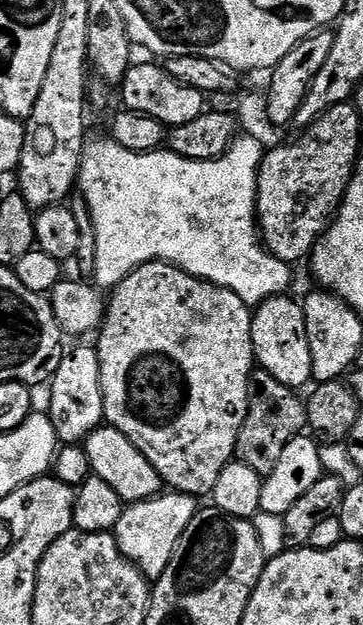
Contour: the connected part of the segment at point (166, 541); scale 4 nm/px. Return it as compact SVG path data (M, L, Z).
M162 492L155 498L148 498L142 502L128 503L122 509L121 515L119 516L119 524L115 524L115 528L111 532L114 540L119 544L119 552L121 555L132 566L139 568L146 578L150 580L161 578L163 572L167 572L167 564L171 564L171 556L175 556L175 548L179 544L183 532L187 532L187 524L191 524L191 520L198 512L199 503L197 502L198 499L191 494Z

